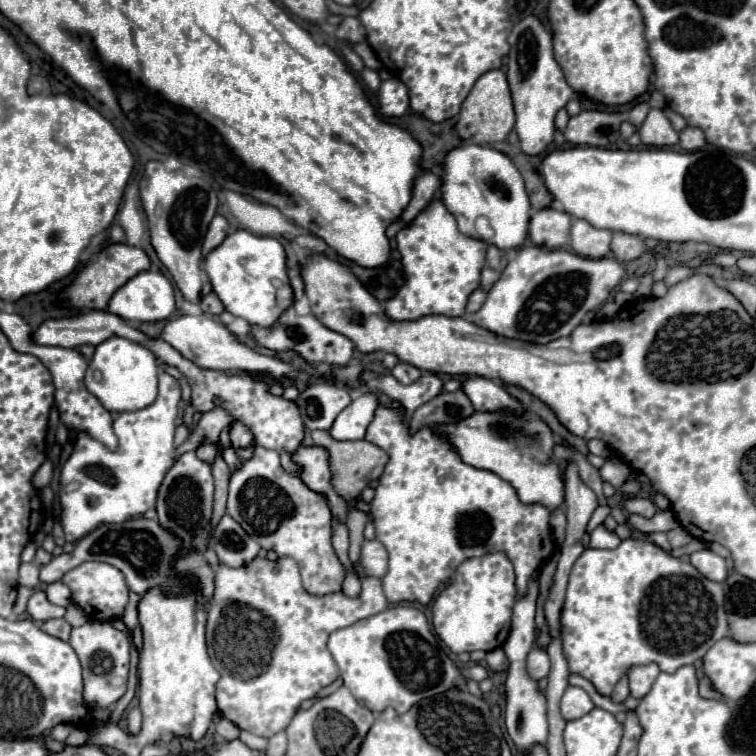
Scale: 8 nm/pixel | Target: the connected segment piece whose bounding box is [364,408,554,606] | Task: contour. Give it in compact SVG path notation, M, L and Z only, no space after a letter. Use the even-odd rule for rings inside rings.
M378 408L364 438L390 454L390 460L384 468L384 474L380 476L380 484L370 504L376 526L376 540L386 546L390 556L388 574L382 578L384 594L390 604L404 600L420 602L426 606L434 598L440 584L446 584L450 580L460 562L494 552L504 552L514 566L516 600L528 594L530 580L546 560L546 556L542 554L542 544L554 544L550 532L550 512L544 506L522 504L514 488L506 480L488 470L476 470L464 464L442 438L432 434L432 428L422 428L414 436L410 436L408 426L402 424L400 410Z

